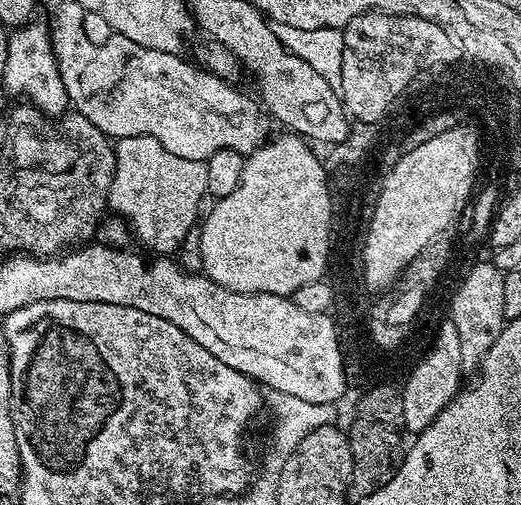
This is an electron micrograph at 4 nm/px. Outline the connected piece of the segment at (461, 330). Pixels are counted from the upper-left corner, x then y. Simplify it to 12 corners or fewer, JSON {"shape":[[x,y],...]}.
{"shape":[[467,271],[451,299],[464,372],[475,373],[505,322],[504,272]]}

